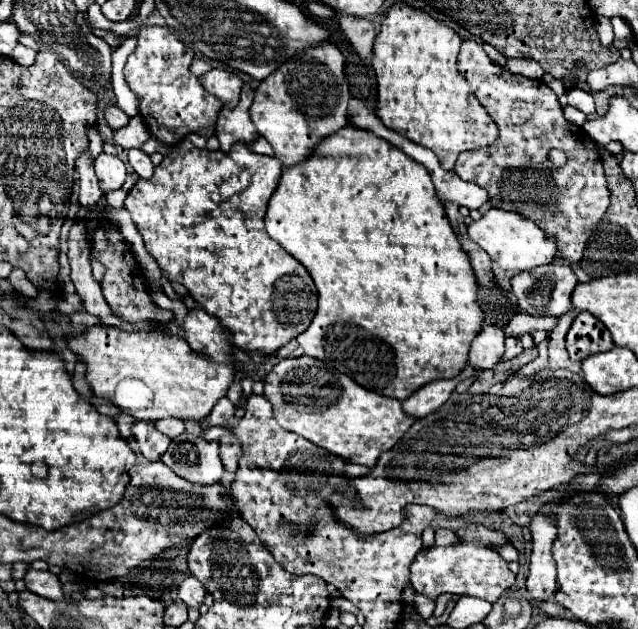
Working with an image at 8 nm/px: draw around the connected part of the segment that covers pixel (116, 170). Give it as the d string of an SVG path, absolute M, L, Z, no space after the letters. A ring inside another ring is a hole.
M101 153L95 159L95 173L97 173L103 193L119 189L127 177L125 163L117 155L107 155L107 153Z

